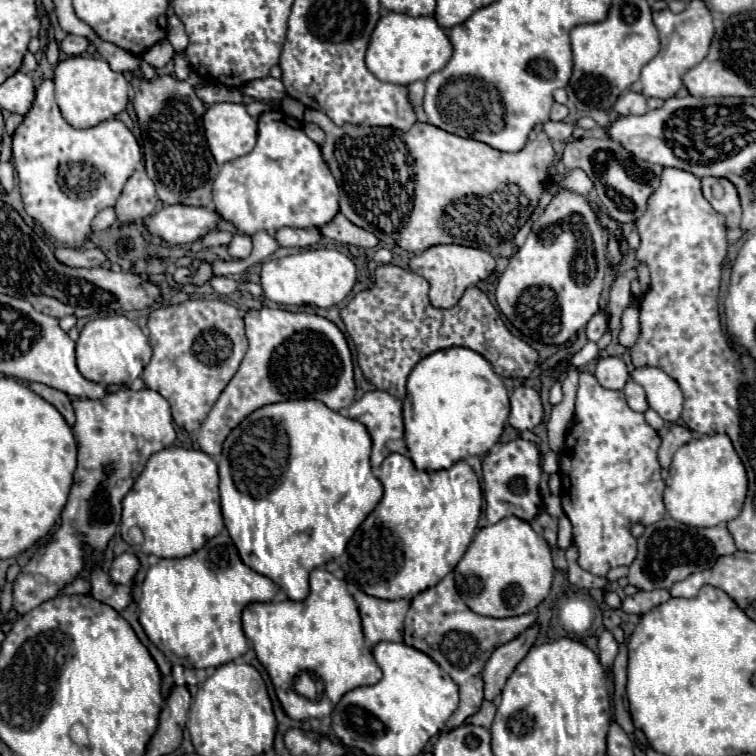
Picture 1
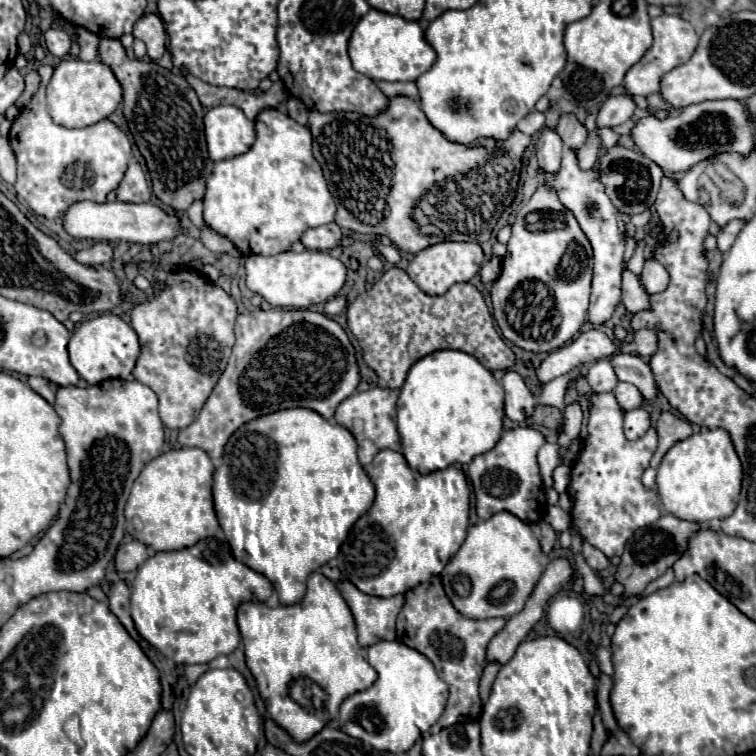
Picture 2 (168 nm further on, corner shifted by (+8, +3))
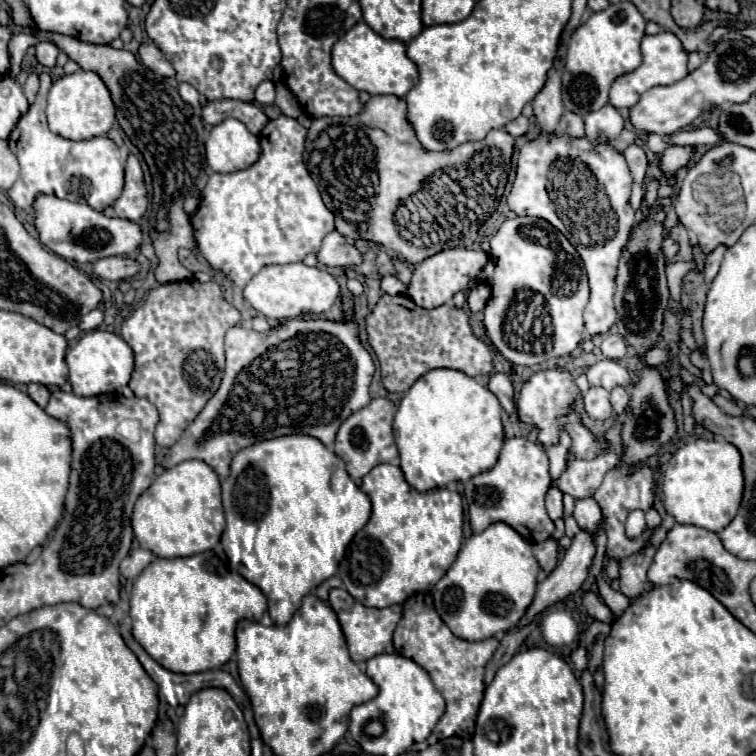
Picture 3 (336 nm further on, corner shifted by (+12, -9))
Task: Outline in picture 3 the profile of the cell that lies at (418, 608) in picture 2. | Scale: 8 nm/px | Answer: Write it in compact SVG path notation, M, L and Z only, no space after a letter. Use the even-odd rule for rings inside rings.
M428 592L410 596L402 608L404 614L394 632L394 650L400 656L406 656L414 660L418 666L422 666L430 674L436 690L446 700L446 712L438 720L432 734L438 740L450 736L460 736L464 740L470 740L474 736L476 716L484 698L484 668L500 644L498 638L468 642L454 636L450 628L440 620L438 612L434 610L432 596Z

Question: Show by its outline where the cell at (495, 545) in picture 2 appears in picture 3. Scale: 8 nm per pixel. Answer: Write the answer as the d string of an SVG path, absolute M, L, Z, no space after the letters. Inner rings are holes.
M504 522L490 524L484 532L472 534L468 540L464 540L458 558L450 566L450 570L442 576L442 580L434 586L434 606L440 614L440 618L448 624L448 628L464 638L464 640L486 640L496 636L498 632L506 632L512 626L518 624L518 620L524 616L526 608L530 606L534 592L536 592L536 576L538 576L538 562L532 556L530 542L524 540L514 528L510 528Z

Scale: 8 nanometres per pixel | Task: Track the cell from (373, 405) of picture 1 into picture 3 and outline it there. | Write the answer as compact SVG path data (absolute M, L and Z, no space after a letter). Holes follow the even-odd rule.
M374 398L362 410L350 414L338 428L334 452L346 462L348 474L358 480L366 476L374 466L384 462L398 462L398 448L392 434L392 420L396 414L396 406L388 398Z

